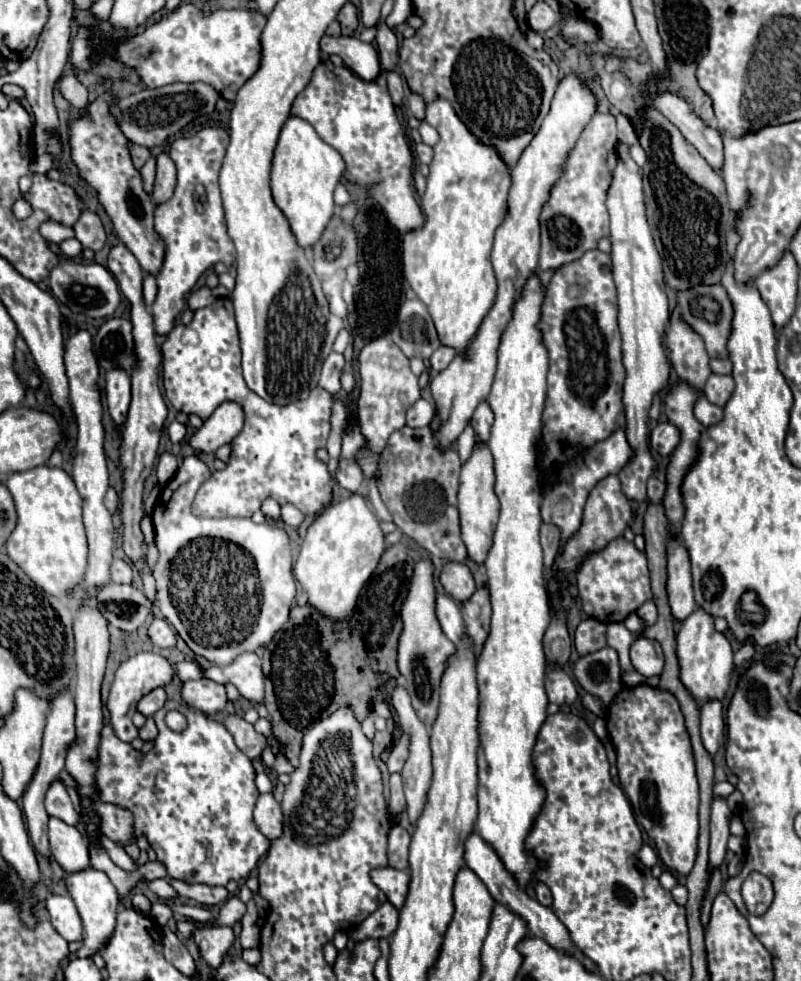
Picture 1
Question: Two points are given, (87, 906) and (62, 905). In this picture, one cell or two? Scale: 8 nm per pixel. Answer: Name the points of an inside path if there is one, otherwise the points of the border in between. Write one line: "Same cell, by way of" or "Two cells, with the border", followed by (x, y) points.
Two cells, with the border (68, 894), (72, 897), (72, 900), (74, 901), (74, 904), (77, 908), (77, 913), (80, 915), (83, 924), (84, 935), (82, 941)

